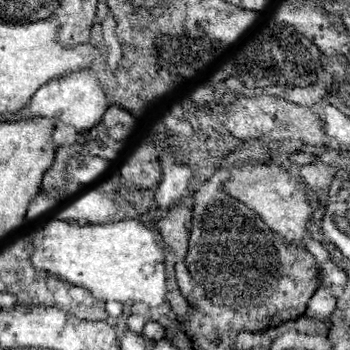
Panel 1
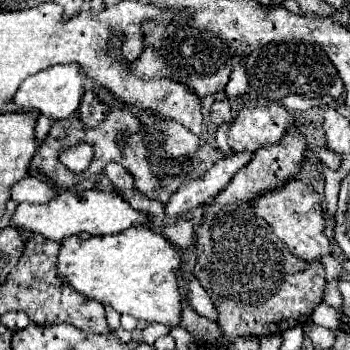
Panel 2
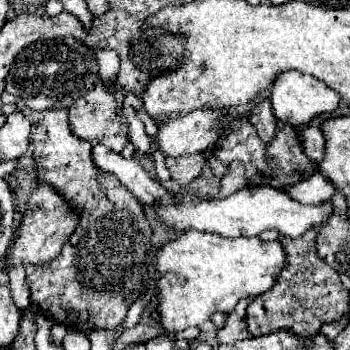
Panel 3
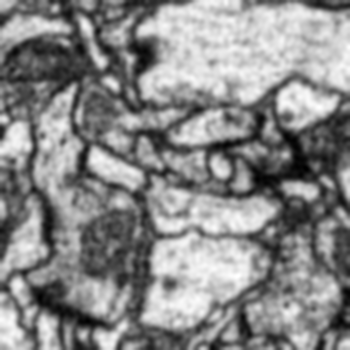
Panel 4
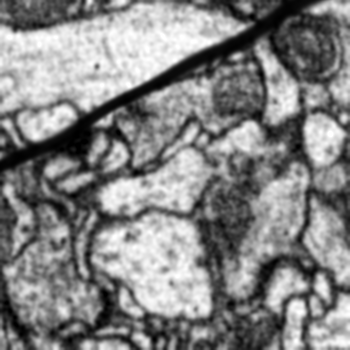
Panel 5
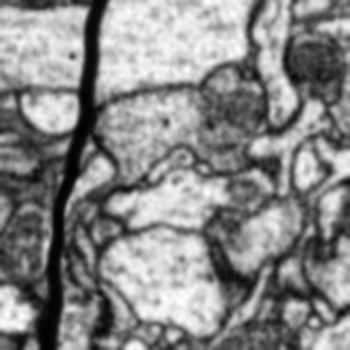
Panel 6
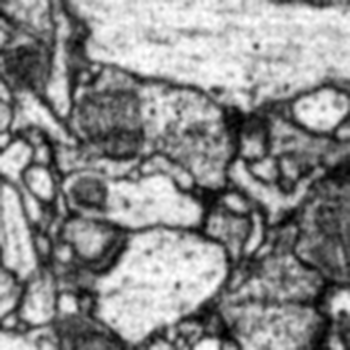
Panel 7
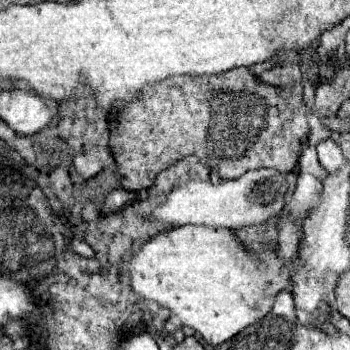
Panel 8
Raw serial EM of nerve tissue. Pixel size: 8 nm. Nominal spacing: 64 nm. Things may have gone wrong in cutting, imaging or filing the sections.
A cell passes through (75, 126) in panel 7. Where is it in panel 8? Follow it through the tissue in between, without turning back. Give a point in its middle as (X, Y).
(233, 123)

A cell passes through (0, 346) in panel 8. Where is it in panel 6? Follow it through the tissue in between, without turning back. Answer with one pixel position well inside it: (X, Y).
(7, 344)

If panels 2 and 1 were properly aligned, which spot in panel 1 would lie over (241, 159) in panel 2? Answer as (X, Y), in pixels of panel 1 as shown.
(227, 144)

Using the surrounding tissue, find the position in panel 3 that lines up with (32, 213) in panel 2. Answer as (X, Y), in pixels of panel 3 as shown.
(317, 213)

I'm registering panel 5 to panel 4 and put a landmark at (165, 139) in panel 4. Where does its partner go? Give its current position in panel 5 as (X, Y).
(175, 119)

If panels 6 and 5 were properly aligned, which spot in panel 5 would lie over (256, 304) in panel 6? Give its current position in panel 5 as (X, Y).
(259, 292)

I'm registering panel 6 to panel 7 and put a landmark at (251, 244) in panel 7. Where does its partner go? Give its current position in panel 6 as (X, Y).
(84, 241)

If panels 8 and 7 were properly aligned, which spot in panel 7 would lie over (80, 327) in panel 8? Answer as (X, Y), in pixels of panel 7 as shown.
(269, 327)

